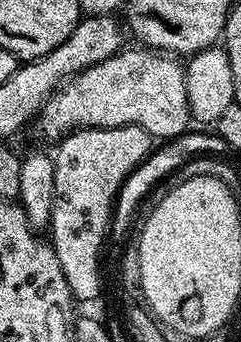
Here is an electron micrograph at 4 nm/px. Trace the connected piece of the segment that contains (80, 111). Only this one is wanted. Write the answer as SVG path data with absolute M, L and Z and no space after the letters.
M122 49L107 61L99 61L99 65L70 75L41 106L36 120L38 133L52 141L60 141L70 131L83 127L142 127L157 141L184 134L191 124L184 66L168 54L140 50Z

